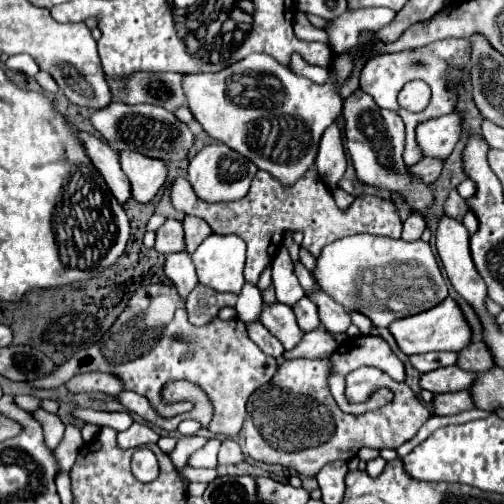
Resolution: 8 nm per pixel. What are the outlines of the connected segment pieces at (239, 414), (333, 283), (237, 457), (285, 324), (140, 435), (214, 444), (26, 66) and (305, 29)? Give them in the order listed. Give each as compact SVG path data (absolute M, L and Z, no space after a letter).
M152 283L140 287L130 297L126 309L108 329L108 335L100 339L100 343L76 351L76 355L72 355L68 363L58 365L52 375L44 375L44 379L32 381L28 385L32 389L54 389L64 385L74 375L102 371L116 375L124 383L126 391L144 395L158 415L174 417L190 411L194 405L164 405L160 399L160 389L168 381L188 379L198 383L212 399L214 417L208 425L210 433L234 437L242 429L248 397L260 385L268 383L274 377L276 369L276 359L262 353L260 347L248 339L244 323L240 319L222 321L220 317L216 317L212 319L212 323L208 323L208 327L194 327L192 323L188 323L186 299L180 299L176 287Z
M378 235L342 237L328 243L316 257L312 277L346 311L358 311L370 317L376 327L388 327L396 319L432 309L448 297L436 257L424 241L406 243Z
M232 439L222 441L220 447L220 465L238 465L244 461L244 453L240 449L240 445Z
M280 301L274 303L264 303L262 305L262 313L260 313L260 323L284 343L284 349L292 349L304 335L304 331L300 331L296 317L292 313L292 309Z
M134 423L128 431L118 435L118 445L120 445L120 449L136 449L146 443L156 443L158 439L160 439L158 433L154 433L148 425Z
M208 439L208 443L198 449L190 459L188 459L188 465L190 467L204 467L204 469L214 469L218 463L216 463L216 455L218 455L218 447L220 447L220 441L218 439Z
M24 53L8 57L6 67L12 69L12 71L20 71L20 73L24 73L24 75L30 75L30 77L34 77L34 75L38 73L38 65L34 63L34 59L32 59L30 55L24 55Z
M298 13L294 19L294 33L298 39L302 41L320 41L320 43L328 43L328 35L326 31L310 25L310 21L306 19L304 13Z

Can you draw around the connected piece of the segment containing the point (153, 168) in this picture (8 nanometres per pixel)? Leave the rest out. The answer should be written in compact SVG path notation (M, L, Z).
M120 151L120 165L130 181L132 199L138 203L148 203L166 181L164 161L140 155L136 151Z

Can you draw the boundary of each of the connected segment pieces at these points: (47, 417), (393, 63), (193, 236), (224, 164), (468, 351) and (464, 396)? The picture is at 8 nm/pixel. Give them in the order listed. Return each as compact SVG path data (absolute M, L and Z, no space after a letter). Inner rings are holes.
M36 409L32 411L34 419L42 425L42 431L44 431L44 441L50 449L56 449L56 445L62 441L62 435L64 435L64 423L58 415L54 413L48 413L44 409Z
M444 39L444 41L436 41L436 43L430 43L430 45L420 47L420 49L410 49L410 51L400 51L400 53L372 57L362 67L360 89L364 89L368 95L372 95L374 101L378 103L378 107L396 111L402 117L404 125L406 125L406 147L404 147L404 163L406 165L414 165L414 163L418 163L422 159L422 153L420 153L418 143L414 139L416 125L422 123L422 121L426 121L426 119L442 117L442 115L448 115L448 113L454 111L456 95L448 91L446 83L448 81L464 83L464 77L468 77L468 71L458 71L458 67L462 67L462 69L470 67L470 43L468 43L468 39ZM412 79L420 79L420 81L428 83L430 89L432 89L430 105L422 113L404 111L404 109L398 107L398 101L396 101L400 89L408 81L412 81Z
M200 217L184 219L184 243L186 243L188 253L194 253L208 235L212 235L212 229L204 219L200 219Z
M212 143L212 145L204 147L196 157L190 159L188 181L190 181L192 189L196 191L196 195L208 203L238 201L238 199L246 197L246 193L250 189L250 181L254 179L256 171L258 169L252 161L244 159L242 155L238 155L236 151L232 151L224 143Z
M472 343L464 351L458 353L456 367L464 369L464 371L472 371L472 373L484 373L494 367L494 361L484 343Z
M456 391L456 393L442 393L442 395L434 395L432 401L432 409L434 415L454 415L466 409L472 409L472 397L468 391Z

